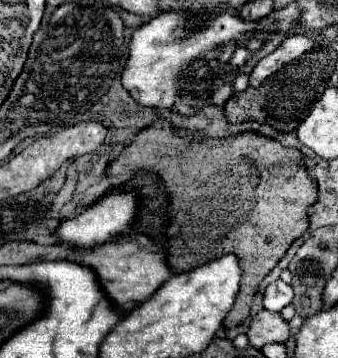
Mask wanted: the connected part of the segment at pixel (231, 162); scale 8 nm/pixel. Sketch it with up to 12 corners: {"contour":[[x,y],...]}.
{"contour":[[142,129],[108,175],[168,193],[174,275],[236,255],[240,325],[308,229],[302,153]]}

